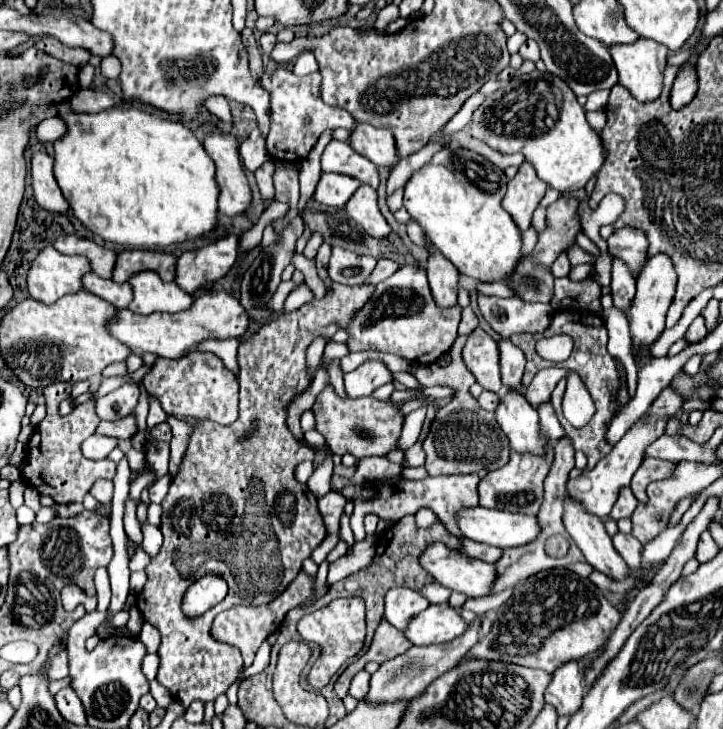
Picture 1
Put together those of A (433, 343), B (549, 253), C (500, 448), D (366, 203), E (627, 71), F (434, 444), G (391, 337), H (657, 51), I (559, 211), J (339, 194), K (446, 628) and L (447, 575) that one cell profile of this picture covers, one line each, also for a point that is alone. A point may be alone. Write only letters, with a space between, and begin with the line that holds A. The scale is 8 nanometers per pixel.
A G
B I
C F
D
E H
J
K
L

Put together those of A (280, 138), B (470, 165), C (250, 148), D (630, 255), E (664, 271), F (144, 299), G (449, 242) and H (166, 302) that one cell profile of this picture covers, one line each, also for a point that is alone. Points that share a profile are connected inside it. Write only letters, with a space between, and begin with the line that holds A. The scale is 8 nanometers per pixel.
A
B G
C
D
E
F H

